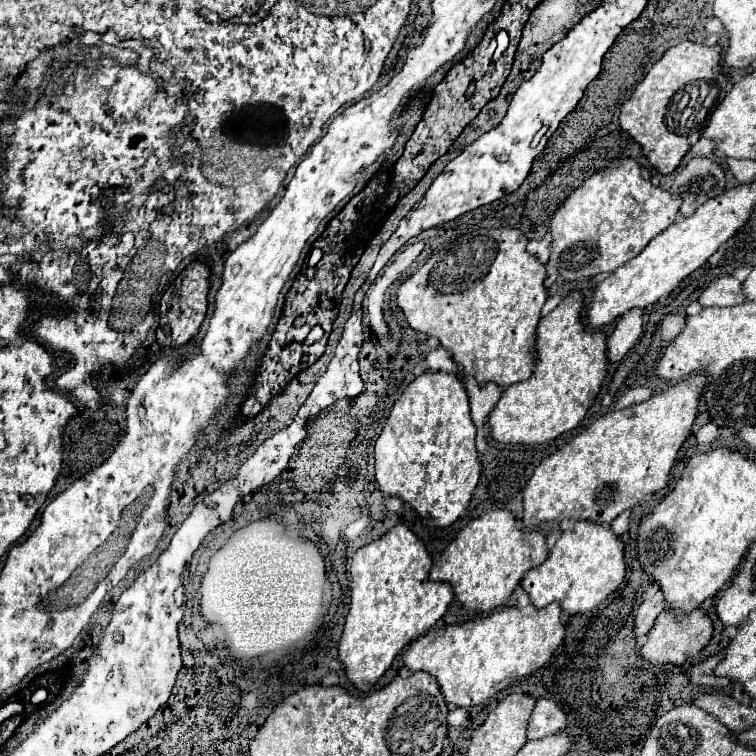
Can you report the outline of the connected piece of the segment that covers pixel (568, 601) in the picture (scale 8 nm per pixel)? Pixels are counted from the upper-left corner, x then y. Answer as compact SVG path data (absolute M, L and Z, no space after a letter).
M575 521L573 527L561 533L555 547L549 551L549 557L539 567L525 573L521 587L537 609L559 601L563 613L575 615L597 607L623 583L623 577L625 561L623 543L619 541L619 537L613 535L607 525Z

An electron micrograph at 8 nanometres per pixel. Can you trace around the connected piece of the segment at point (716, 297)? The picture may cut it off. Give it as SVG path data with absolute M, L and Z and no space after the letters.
M731 275L719 277L713 281L697 299L701 307L731 307L743 303L741 297L741 283Z

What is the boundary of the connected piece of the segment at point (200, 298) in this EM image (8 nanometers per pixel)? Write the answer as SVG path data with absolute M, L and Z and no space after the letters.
M193 261L185 269L177 273L177 277L169 283L167 291L161 297L159 307L159 325L157 325L157 343L163 347L177 347L187 343L201 327L207 311L207 293L209 293L209 277L211 269L205 261Z

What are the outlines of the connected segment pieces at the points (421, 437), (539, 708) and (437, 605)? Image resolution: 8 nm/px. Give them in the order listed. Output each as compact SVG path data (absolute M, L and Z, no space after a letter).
M423 373L407 385L395 401L387 423L375 443L375 479L381 493L409 503L427 527L449 527L467 509L479 481L481 465L475 449L475 425L469 413L467 391L451 373Z
M539 699L529 717L527 739L543 739L565 729L567 717L553 699Z
M395 525L389 533L379 537L377 541L361 547L351 559L351 603L349 613L345 617L343 635L339 641L339 655L337 659L343 663L345 675L349 683L357 689L367 693L379 681L379 677L391 667L393 659L401 653L405 645L427 633L447 611L449 603L453 601L453 591L449 583L435 583L429 581L431 569L431 555L423 547L423 543L415 537L415 533L405 525Z

